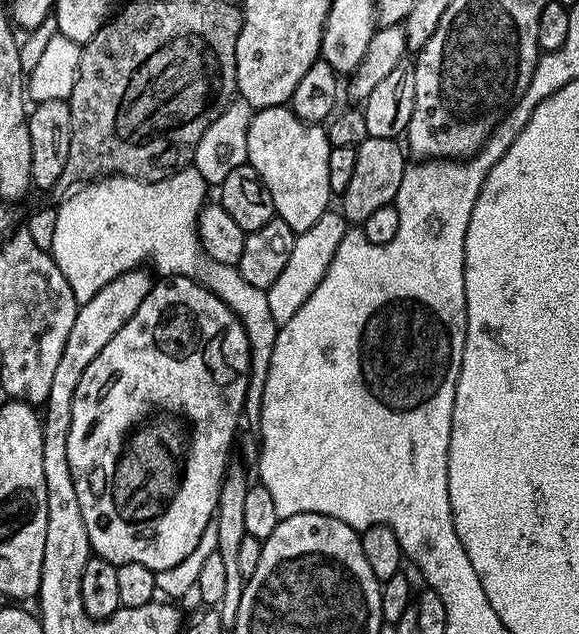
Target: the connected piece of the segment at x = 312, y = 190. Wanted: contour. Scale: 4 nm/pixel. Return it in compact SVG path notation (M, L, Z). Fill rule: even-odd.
M288 104L258 109L247 130L247 163L271 191L273 212L293 229L294 234L307 231L315 219L330 208L327 183L327 155L330 151L326 126L306 123L294 115Z

